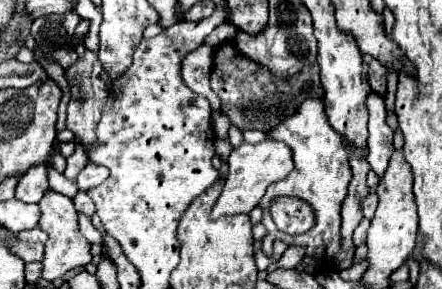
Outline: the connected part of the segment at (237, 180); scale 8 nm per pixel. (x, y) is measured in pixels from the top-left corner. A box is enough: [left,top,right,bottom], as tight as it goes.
[212,138,294,218]

